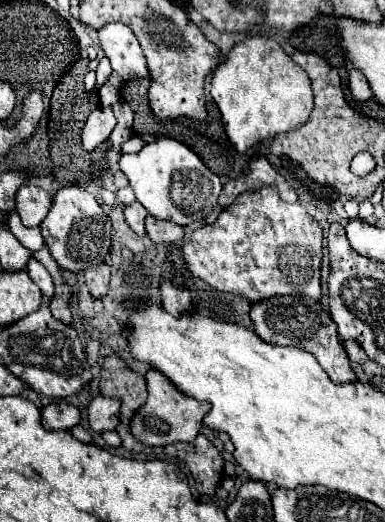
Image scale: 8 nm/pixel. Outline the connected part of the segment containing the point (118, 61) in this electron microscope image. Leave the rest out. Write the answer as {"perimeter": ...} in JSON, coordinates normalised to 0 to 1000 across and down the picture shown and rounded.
{"perimeter":[[[275,46],[255,57],[255,77],[291,134],[322,153],[384,146],[379,111],[358,77],[327,46]]]}

